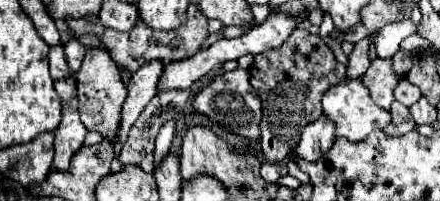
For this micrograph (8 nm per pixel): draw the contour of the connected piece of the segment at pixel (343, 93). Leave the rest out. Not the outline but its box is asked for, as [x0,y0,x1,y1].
[322,79,390,141]

